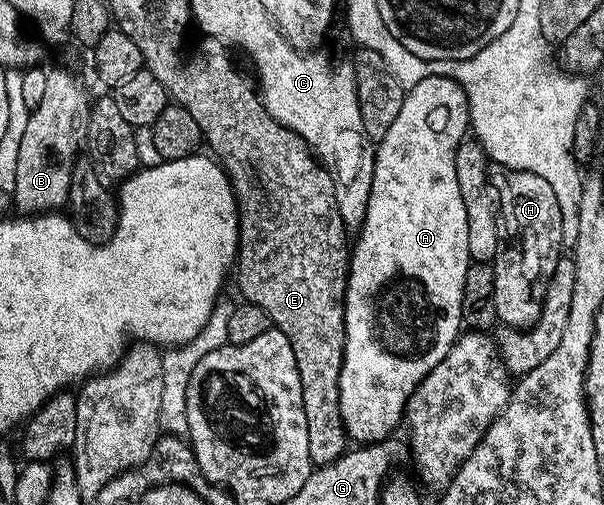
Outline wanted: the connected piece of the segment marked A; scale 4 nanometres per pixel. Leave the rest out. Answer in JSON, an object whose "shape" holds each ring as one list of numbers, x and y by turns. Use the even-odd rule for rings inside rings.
{"shape":[[430,76,421,82,417,82,417,86,406,89,403,101,401,102,401,111,397,113,397,119,394,120,393,126,389,126,389,131,385,133,385,138,377,141,375,149,375,169,373,170,373,186,369,190,369,202,365,210,365,218,363,225,357,230,356,238,353,240,353,247,349,252,349,267,347,269,347,293,345,294,345,302,343,309,345,310,345,350,343,351,343,365,341,366,341,378,339,379,339,389,341,390,341,418,343,425,347,427,348,437,352,441,358,442,363,446,375,446,380,442,378,440,386,441,391,431,394,430,398,424,402,425,405,420,405,413,407,410,407,399,415,393,416,388,424,380,427,375,437,366,437,362,441,362,445,358,445,354,449,354,449,350,459,339,461,329,464,327,463,311,461,310,461,298,463,297,463,287,465,286,465,274,467,267,473,263,471,255,469,254,469,222,465,214,465,202,461,202,461,186,457,186,457,166,455,165,455,155,457,154,457,146,468,135,469,132,469,117,467,114,467,99,461,90,461,86,457,81,452,80,450,76]]}

